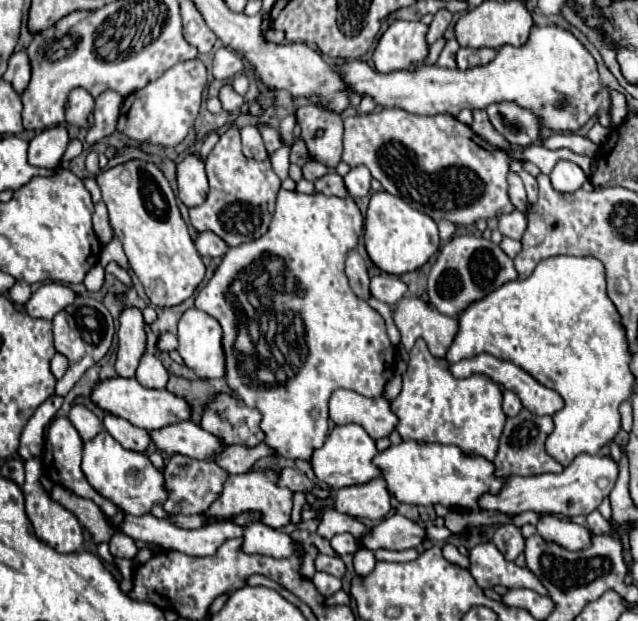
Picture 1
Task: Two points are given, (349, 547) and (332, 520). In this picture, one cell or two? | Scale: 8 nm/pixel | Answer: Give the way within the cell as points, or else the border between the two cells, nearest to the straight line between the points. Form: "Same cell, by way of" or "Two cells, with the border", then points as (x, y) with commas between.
Two cells, with the border (330, 540), (336, 534), (343, 533), (350, 533), (358, 538)

